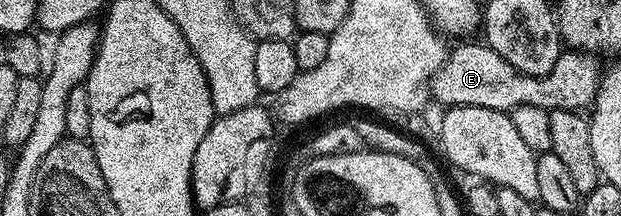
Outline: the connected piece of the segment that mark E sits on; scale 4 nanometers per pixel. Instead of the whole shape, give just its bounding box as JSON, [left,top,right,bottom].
[431,45,603,111]

